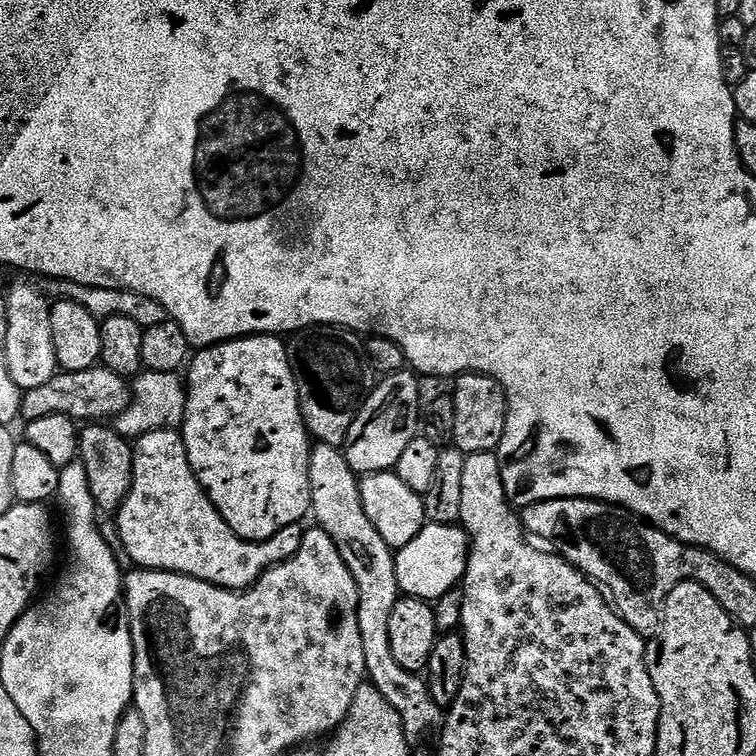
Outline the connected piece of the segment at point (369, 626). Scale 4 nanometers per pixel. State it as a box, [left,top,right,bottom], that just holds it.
[310,443,442,746]

